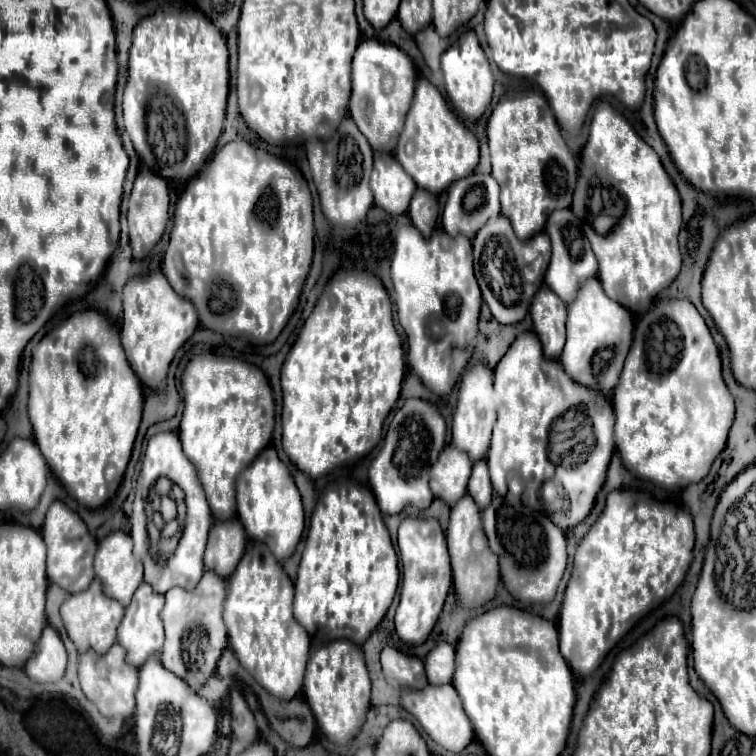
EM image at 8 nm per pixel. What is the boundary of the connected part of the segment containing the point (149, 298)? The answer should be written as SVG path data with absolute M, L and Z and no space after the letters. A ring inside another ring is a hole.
M160 270L146 276L134 276L124 286L124 314L122 314L122 346L128 362L142 384L164 390L168 366L176 350L192 336L198 326L196 308L188 298L182 298L168 284Z

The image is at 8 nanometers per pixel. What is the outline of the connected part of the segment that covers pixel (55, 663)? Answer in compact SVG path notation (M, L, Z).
M46 624L34 654L24 664L24 672L30 676L30 680L46 684L60 680L64 670L66 670L66 648L60 640L60 634L50 624Z

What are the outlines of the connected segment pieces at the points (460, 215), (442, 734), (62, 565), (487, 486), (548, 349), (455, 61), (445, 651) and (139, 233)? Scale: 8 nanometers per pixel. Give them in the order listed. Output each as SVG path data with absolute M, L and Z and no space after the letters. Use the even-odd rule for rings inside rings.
M470 174L470 176L466 176L466 178L462 178L462 180L458 180L458 182L454 182L454 184L452 184L452 186L450 186L450 188L448 188L448 200L446 200L446 206L444 206L444 214L442 214L442 224L444 224L444 230L446 230L446 232L448 232L448 234L450 234L450 236L456 236L456 234L464 234L464 236L468 236L468 238L474 238L474 234L476 234L476 232L478 232L478 230L480 230L480 228L482 228L482 226L484 226L484 224L486 224L486 222L488 222L488 220L490 220L490 218L496 218L496 216L498 216L498 214L500 214L500 202L498 202L498 192L500 192L500 190L498 190L498 182L494 182L494 176L492 176L492 174ZM470 192L480 192L480 202L478 202L478 204L470 204L470 206L468 206L468 204L466 204L466 196L468 196L468 194L470 194Z
M426 684L426 690L400 690L400 706L404 710L408 710L418 722L420 726L428 732L428 736L440 744L442 748L446 748L452 754L462 752L474 738L472 732L472 724L462 708L462 702L454 690L454 686L430 686Z
M54 500L46 512L42 536L48 546L48 562L46 562L48 580L58 584L60 588L64 588L70 594L86 590L86 586L94 578L92 560L94 560L94 552L96 552L96 540L94 540L94 536L90 536L84 520L74 510L70 510L64 502Z
M486 460L474 462L474 470L472 470L472 476L470 476L470 482L468 482L468 494L474 498L474 502L480 506L480 510L484 510L490 504L492 482L490 482Z
M540 286L534 296L530 314L534 322L534 332L542 342L546 358L556 360L566 340L566 304L548 286Z
M468 30L468 32L460 34L458 42L442 54L442 72L444 72L446 92L450 96L450 102L452 102L454 110L460 112L460 116L464 120L478 120L482 116L482 112L486 110L486 106L490 104L490 100L492 100L494 76L492 76L488 58L486 58L474 30Z
M438 642L424 660L430 684L448 684L454 674L454 644Z
M142 168L136 176L132 196L130 196L130 204L128 204L130 246L132 246L136 260L142 260L154 248L154 244L162 238L166 222L168 222L168 206L170 206L170 198L168 198L166 180L158 178L158 174L154 174L152 170Z

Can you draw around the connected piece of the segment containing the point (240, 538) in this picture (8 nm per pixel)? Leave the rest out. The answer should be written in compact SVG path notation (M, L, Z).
M238 518L214 522L214 526L210 528L210 538L204 554L204 568L216 572L222 578L228 578L240 562L244 546L246 530L242 530Z

